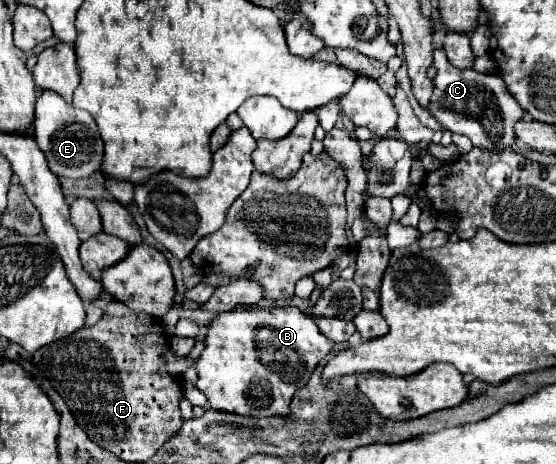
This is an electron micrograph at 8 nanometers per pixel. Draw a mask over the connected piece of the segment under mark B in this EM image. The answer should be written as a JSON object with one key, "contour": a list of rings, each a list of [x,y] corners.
{"contour":[[[237,307],[233,311],[225,311],[219,313],[217,319],[207,327],[207,339],[205,339],[205,349],[201,353],[201,357],[197,359],[197,373],[199,373],[199,381],[197,381],[197,389],[205,393],[209,407],[217,409],[217,411],[225,411],[225,413],[237,413],[237,415],[245,415],[245,417],[289,417],[291,413],[291,399],[297,393],[297,389],[301,389],[303,385],[309,383],[311,373],[315,371],[315,367],[321,363],[323,357],[327,357],[333,351],[333,343],[329,343],[329,339],[325,339],[325,335],[321,335],[321,331],[317,329],[317,325],[313,323],[311,317],[303,315],[297,307],[281,307],[281,309],[271,309],[269,313],[263,309],[245,309],[245,307]]]}

